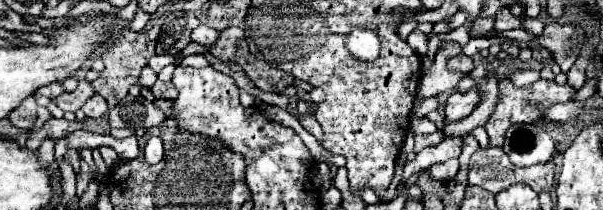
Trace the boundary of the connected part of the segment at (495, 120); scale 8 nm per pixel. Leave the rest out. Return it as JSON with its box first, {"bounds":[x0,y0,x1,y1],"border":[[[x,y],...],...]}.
{"bounds":[486,78,576,146],"border":[[[504,78],[500,80],[500,96],[498,96],[498,106],[494,110],[494,114],[490,116],[490,120],[486,122],[486,132],[490,136],[490,146],[502,146],[504,142],[504,134],[506,130],[512,126],[512,124],[518,124],[518,122],[524,122],[524,124],[536,124],[536,122],[544,122],[544,124],[554,124],[550,118],[546,118],[546,110],[558,102],[570,102],[576,94],[576,90],[568,84],[560,86],[556,84],[554,80],[540,80],[532,86],[524,86],[524,88],[518,88],[512,84],[510,78]]]}

